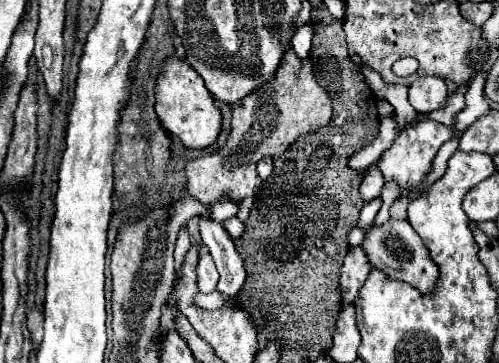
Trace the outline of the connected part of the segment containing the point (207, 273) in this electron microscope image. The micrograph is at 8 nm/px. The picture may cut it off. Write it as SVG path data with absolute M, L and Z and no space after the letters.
M204 252L198 260L196 266L196 284L200 292L214 292L216 284L218 284L218 270L212 262L212 256L208 252Z

